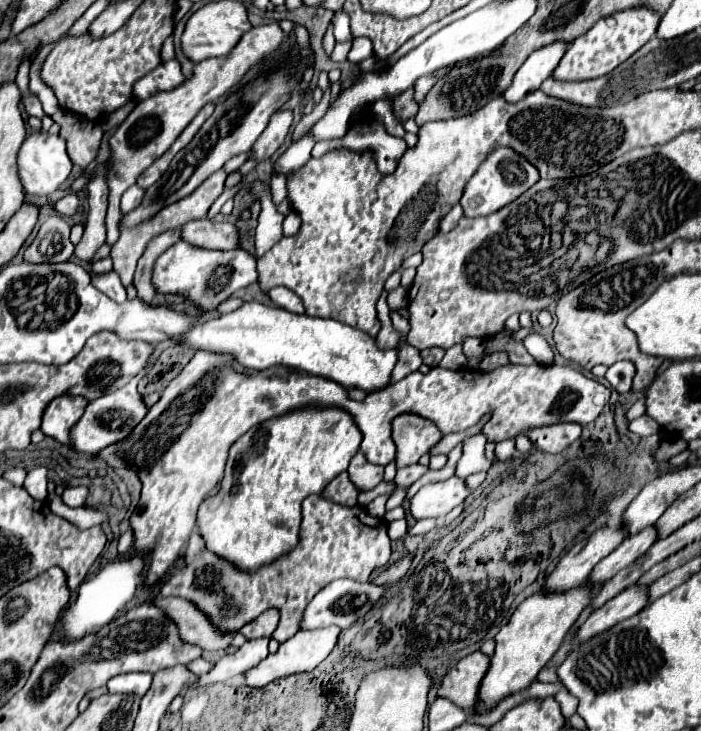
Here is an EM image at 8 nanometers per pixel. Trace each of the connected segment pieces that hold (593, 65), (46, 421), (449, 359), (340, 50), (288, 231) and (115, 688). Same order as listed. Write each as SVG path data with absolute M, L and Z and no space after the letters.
M632 8L618 12L614 16L598 20L586 34L576 38L566 54L562 56L560 64L554 70L554 78L562 82L576 82L576 80L592 80L606 76L612 72L618 64L628 60L638 48L642 48L656 32L656 26L660 22L660 14L648 10L648 8Z
M58 396L54 398L48 406L46 412L42 416L42 432L46 436L56 438L58 442L70 446L68 442L68 430L78 422L78 418L84 414L88 400L82 396Z
M454 344L452 348L448 348L446 350L446 354L444 354L444 358L442 358L442 362L440 362L440 366L444 368L452 368L452 370L460 370L460 368L464 368L466 366L466 356L464 356L464 352L462 352L462 346L460 344Z
M338 42L330 58L332 58L334 62L344 62L346 56L348 56L348 52L350 52L350 48L352 48L352 42Z
M296 212L288 214L288 216L284 218L284 236L292 236L292 234L296 234L298 228L300 228L300 216L298 216Z
M130 672L130 674L118 674L114 676L112 680L108 680L108 690L110 694L122 694L122 692L128 692L128 694L136 694L136 696L144 696L148 690L150 690L150 684L152 684L152 674L146 674L146 672Z

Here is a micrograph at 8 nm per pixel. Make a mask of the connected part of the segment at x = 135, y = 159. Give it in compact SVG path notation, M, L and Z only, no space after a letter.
M274 21L266 26L254 26L240 38L240 42L234 46L228 58L202 60L194 64L192 76L188 76L178 88L170 92L156 92L154 96L136 104L136 108L126 116L126 120L118 126L118 130L110 138L112 158L110 158L110 176L108 176L109 195L106 213L106 242L108 244L114 244L120 236L118 220L122 216L122 210L120 210L122 192L130 188L136 182L136 178L174 144L180 132L208 102L216 102L218 98L226 96L234 86L242 82L242 78L246 76L250 68L254 68L266 56L272 56L276 50L280 50L290 38L292 34L284 32L278 22Z

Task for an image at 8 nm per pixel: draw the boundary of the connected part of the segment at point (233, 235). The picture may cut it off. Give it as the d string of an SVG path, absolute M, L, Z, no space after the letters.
M194 220L182 226L182 240L206 250L232 250L238 246L236 226L228 222Z

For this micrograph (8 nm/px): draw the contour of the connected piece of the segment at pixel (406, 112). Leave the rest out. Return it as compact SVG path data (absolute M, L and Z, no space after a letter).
M412 88L394 100L394 110L400 116L400 120L406 120L408 116L414 116L418 112L418 104L414 104L414 90Z

